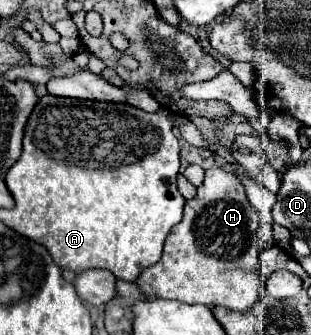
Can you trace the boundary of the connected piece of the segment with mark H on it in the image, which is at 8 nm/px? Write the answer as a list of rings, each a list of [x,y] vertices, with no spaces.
[[[211,167],[205,171],[205,181],[197,187],[197,197],[185,203],[185,215],[181,223],[177,223],[165,239],[161,259],[143,269],[137,277],[139,289],[147,297],[161,297],[161,299],[175,299],[189,305],[201,303],[207,307],[229,307],[231,311],[247,311],[251,309],[261,297],[261,275],[259,275],[259,249],[255,231],[259,227],[259,217],[247,199],[245,187],[235,173],[229,173],[221,167]]]

